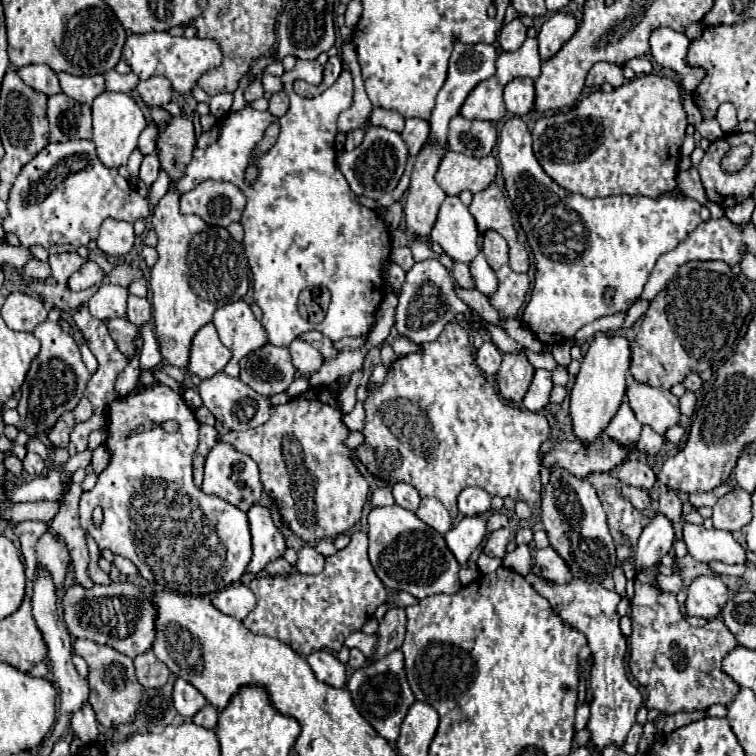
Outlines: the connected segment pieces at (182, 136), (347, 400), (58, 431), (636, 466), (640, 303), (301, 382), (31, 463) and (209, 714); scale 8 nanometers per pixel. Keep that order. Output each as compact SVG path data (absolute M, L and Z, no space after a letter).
M184 114L170 116L166 126L158 126L156 154L160 160L160 170L164 170L170 176L172 184L180 180L180 176L184 176L184 168L192 160L194 146L194 124Z
M354 372L346 390L340 392L340 408L344 414L352 412L354 410L354 404L356 404L356 388L360 384L360 378L362 378L362 372Z
M66 412L66 414L56 422L56 426L50 430L50 434L48 434L52 446L54 446L54 448L66 448L66 446L68 446L70 432L72 432L74 426L76 426L74 414L72 414L72 412Z
M634 456L626 458L618 470L616 470L616 476L622 484L628 484L628 486L636 486L636 488L644 488L644 490L650 490L656 482L656 474L654 470L644 462L644 460L638 460Z
M636 300L636 302L630 306L630 310L628 310L628 314L626 314L624 322L622 322L622 330L634 326L634 322L636 322L640 316L644 316L644 312L648 310L648 306L650 306L648 300Z
M302 376L295 379L286 392L290 398L295 398L296 396L300 396L302 392L308 390L308 388L310 388L309 379L305 376Z
M26 452L22 464L24 464L24 472L28 472L30 476L40 476L42 470L44 470L44 464L46 464L46 462L44 462L38 454L34 454L34 452Z
M206 704L200 712L196 712L192 716L192 722L198 724L198 726L204 726L204 728L216 728L216 722L218 722L218 710L212 708L212 704Z

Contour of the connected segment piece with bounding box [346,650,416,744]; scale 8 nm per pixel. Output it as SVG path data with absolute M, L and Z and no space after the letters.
M392 650L384 658L380 658L378 662L370 662L364 668L356 670L350 676L346 688L352 694L356 710L376 728L376 732L380 736L384 736L390 744L394 744L398 734L400 734L400 724L408 714L408 708L416 700L412 690L410 690L410 686L408 686L408 680L406 680L402 652L400 650Z

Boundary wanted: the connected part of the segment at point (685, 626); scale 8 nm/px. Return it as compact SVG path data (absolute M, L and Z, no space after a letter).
M636 580L628 668L648 694L648 710L656 708L662 714L674 714L706 710L712 704L728 706L740 692L740 686L722 672L722 658L736 646L736 638L722 618L712 618L702 628L694 628L684 620L674 594Z

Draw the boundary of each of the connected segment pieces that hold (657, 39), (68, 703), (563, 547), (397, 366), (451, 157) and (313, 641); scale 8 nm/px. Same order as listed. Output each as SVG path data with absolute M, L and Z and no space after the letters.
M658 28L650 36L650 48L652 48L652 58L664 66L676 72L682 78L682 86L686 92L694 92L700 80L704 80L706 72L700 66L690 66L686 60L690 40L686 34L674 32L672 28Z
M44 568L34 570L34 594L32 594L32 612L34 620L44 636L44 642L48 646L48 658L52 664L52 672L56 678L56 686L60 688L60 710L70 710L76 712L82 708L82 704L88 700L88 682L78 676L74 664L72 664L72 642L70 642L70 632L66 630L64 622L58 618L58 608L56 608L56 586L52 580L52 574Z
M554 468L552 470L552 478L550 478L550 482L548 482L548 486L544 490L546 490L546 494L542 498L542 524L546 526L550 544L566 560L566 564L570 566L574 578L600 584L614 570L618 560L616 560L616 550L614 550L612 536L608 532L606 514L602 510L602 504L600 504L598 496L596 496L596 490L592 488L592 484L584 482L582 478L576 478L576 476L568 474L562 468Z
M448 322L444 328L444 334L438 336L438 340L422 344L418 352L410 352L408 356L398 358L390 368L388 368L388 376L386 382L380 388L370 388L368 386L368 398L364 402L364 410L366 410L366 428L364 428L364 444L356 448L358 460L368 468L368 472L372 472L374 476L386 480L388 484L394 482L408 482L412 484L422 496L434 496L438 498L446 508L456 508L456 496L460 494L460 490L468 488L468 486L482 486L490 496L500 496L500 498L514 498L524 500L530 506L540 504L540 492L542 492L542 484L540 484L540 462L538 462L538 452L540 446L550 438L550 424L546 420L546 416L538 414L538 412L530 412L530 410L520 410L516 406L510 406L506 402L502 402L502 398L498 396L498 392L494 390L494 386L484 378L484 374L478 370L476 362L474 362L474 346L470 346L470 338L466 334L466 330L458 324L458 322Z
M448 150L438 166L436 182L448 196L456 196L462 190L480 192L496 176L496 160L492 156L474 158Z
M354 532L350 544L334 556L328 556L324 570L316 576L292 570L288 576L254 578L250 590L256 596L256 608L242 624L254 634L272 636L282 644L288 644L302 656L308 656L314 650L338 652L344 646L344 640L360 630L376 608L388 600L386 588L374 574L366 548L366 532Z

